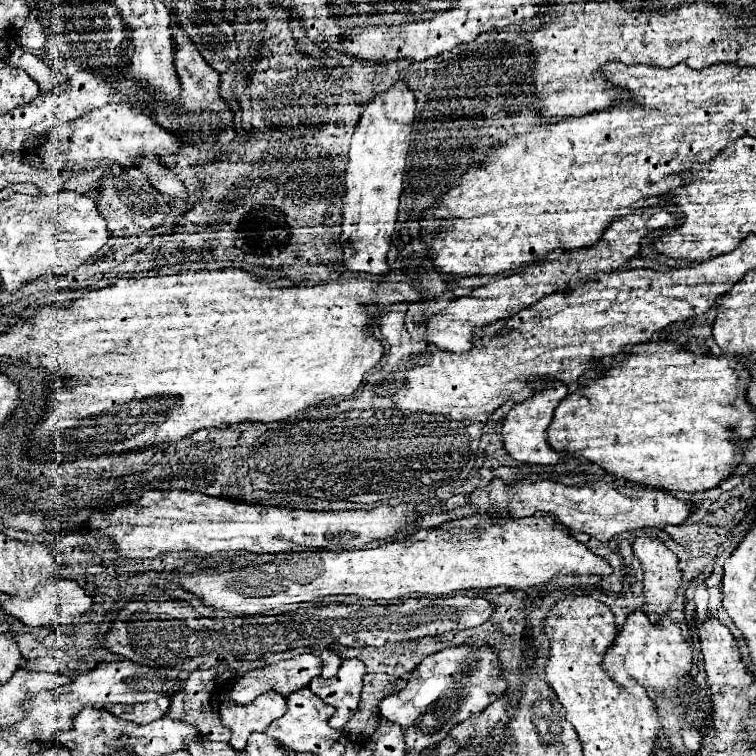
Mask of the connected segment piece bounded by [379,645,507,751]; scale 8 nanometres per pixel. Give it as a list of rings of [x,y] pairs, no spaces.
[[[459,645],[447,647],[439,653],[425,657],[409,675],[407,687],[379,703],[379,711],[385,719],[397,723],[405,731],[407,749],[425,749],[443,741],[449,731],[479,715],[485,707],[497,701],[507,689],[499,655],[489,645]]]

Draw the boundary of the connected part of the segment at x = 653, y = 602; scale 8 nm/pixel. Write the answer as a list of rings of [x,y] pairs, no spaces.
[[[637,537],[633,543],[633,553],[635,557],[643,563],[643,595],[645,595],[645,603],[647,603],[647,617],[651,623],[659,623],[661,617],[669,611],[673,599],[677,597],[677,593],[681,591],[683,583],[681,583],[681,571],[677,567],[679,559],[673,551],[669,551],[661,541],[657,539],[649,539],[649,537]]]

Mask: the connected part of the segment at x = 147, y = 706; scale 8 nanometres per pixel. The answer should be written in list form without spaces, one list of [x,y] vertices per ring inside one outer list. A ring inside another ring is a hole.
[[[163,695],[157,701],[147,701],[147,703],[137,703],[137,705],[103,705],[103,707],[113,711],[117,717],[123,717],[123,719],[147,725],[147,723],[157,721],[157,719],[167,715],[169,701],[171,701],[171,697]]]

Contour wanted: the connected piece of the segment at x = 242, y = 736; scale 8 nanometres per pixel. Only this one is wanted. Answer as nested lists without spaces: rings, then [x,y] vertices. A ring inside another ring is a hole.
[[[261,695],[253,703],[245,707],[221,707],[219,709],[221,723],[231,731],[229,745],[241,753],[245,751],[245,743],[253,733],[265,733],[265,729],[285,715],[285,697],[283,695]]]

